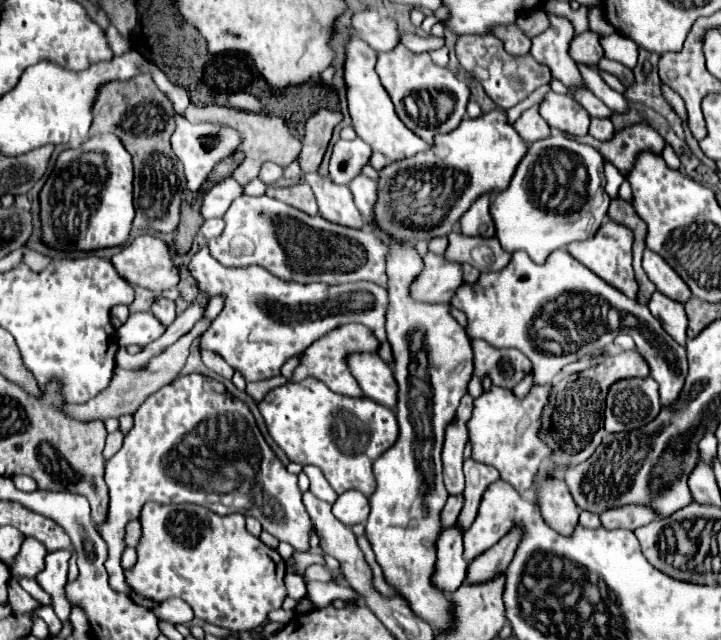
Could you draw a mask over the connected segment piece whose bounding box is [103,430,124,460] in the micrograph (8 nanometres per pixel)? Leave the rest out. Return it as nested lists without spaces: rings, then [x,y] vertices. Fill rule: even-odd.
[[[116,430],[116,432],[112,432],[112,434],[108,434],[108,438],[106,438],[106,446],[104,446],[103,455],[105,460],[108,460],[122,448],[122,440],[124,440],[124,436],[120,436],[120,432]]]

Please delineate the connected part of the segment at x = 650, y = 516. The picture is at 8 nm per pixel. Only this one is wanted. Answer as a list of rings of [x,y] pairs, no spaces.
[[[628,506],[628,508],[614,508],[608,512],[600,514],[602,526],[608,530],[614,528],[626,528],[626,530],[636,530],[652,520],[656,520],[658,516],[650,510],[650,508],[640,508],[640,506]]]

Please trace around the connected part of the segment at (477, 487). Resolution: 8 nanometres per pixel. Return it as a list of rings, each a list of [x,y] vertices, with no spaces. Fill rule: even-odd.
[[[470,458],[470,460],[464,462],[464,476],[466,476],[464,508],[462,508],[460,516],[458,516],[458,524],[460,524],[462,532],[466,532],[472,526],[484,490],[488,488],[488,484],[492,484],[494,480],[500,478],[500,472],[494,466],[486,466],[486,464],[474,462]]]

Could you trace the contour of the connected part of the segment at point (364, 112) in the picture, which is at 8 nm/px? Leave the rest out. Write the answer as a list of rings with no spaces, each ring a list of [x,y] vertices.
[[[350,36],[346,42],[346,60],[344,60],[344,82],[346,82],[346,100],[348,112],[352,118],[352,126],[356,134],[372,146],[372,150],[380,150],[390,162],[414,156],[424,148],[430,148],[422,138],[418,138],[412,130],[408,130],[402,120],[394,112],[394,104],[380,84],[380,78],[374,70],[376,52],[364,44],[364,40]]]

